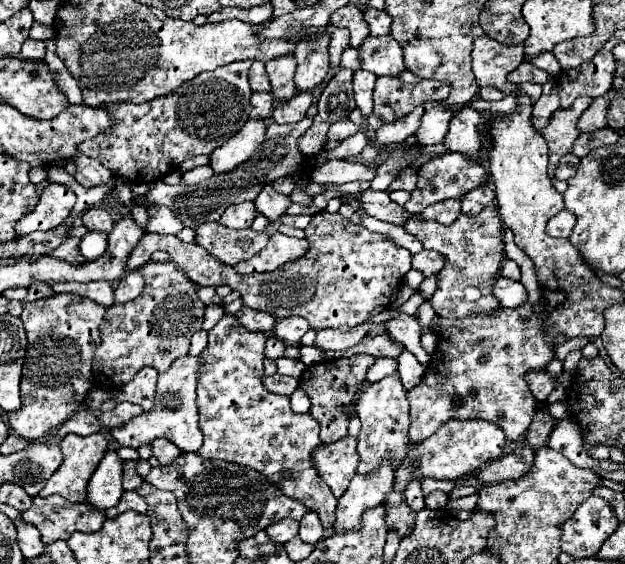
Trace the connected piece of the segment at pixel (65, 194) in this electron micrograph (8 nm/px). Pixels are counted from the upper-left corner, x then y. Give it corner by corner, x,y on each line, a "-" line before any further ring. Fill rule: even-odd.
48,184
40,194
40,202
34,208
34,212
30,212
30,216
22,218
16,224
16,234
22,236
36,230
46,232
64,224
66,218
70,216
74,202
76,202
76,196
72,196
70,188
62,184

